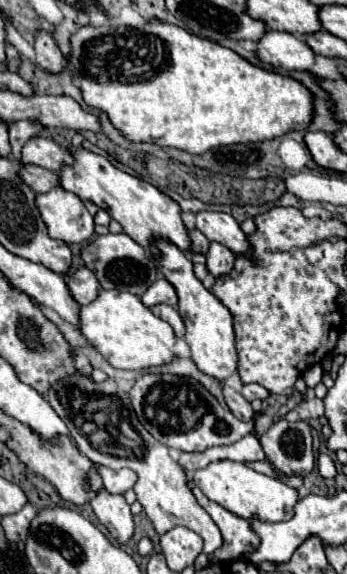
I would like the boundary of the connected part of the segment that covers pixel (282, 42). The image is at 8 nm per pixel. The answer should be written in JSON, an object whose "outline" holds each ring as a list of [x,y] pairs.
{"outline":[[[268,30],[256,42],[256,56],[260,62],[284,70],[310,70],[314,64],[312,50],[300,36],[288,36],[288,32]]]}

